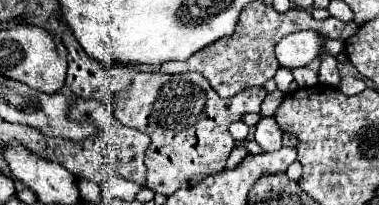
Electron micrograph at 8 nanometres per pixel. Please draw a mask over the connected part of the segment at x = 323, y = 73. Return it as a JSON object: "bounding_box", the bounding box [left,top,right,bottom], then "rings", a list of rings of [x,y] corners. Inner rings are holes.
{"bounding_box":[319,49,341,87],"rings":[[[321,49],[321,71],[319,71],[319,83],[329,85],[329,87],[339,87],[341,75],[337,69],[337,59],[331,55],[325,55]]]}

